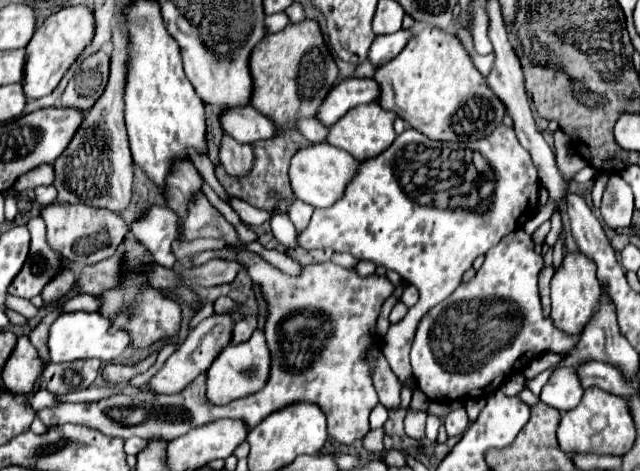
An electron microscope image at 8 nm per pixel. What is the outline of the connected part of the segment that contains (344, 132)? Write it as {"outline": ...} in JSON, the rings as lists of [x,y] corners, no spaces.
{"outline":[[[378,102],[362,104],[362,106],[352,108],[348,112],[348,116],[344,116],[334,126],[330,126],[330,132],[326,136],[326,142],[332,144],[332,146],[336,146],[336,148],[346,150],[358,162],[362,162],[362,160],[368,160],[372,156],[378,156],[380,152],[384,152],[394,142],[394,138],[396,138],[394,120],[396,120],[396,114],[394,112],[388,112],[388,110],[382,110]]]}

